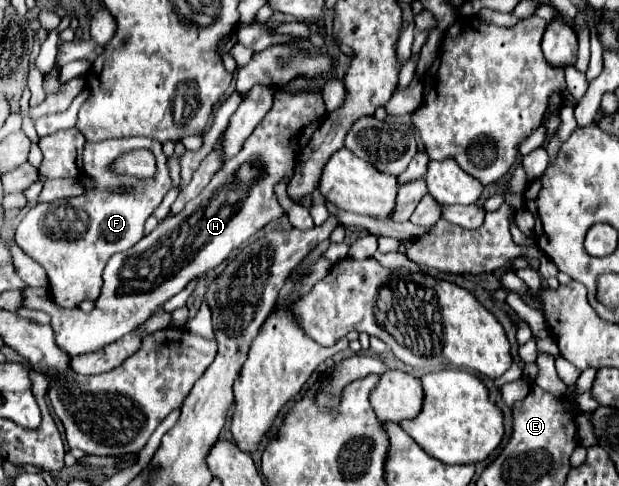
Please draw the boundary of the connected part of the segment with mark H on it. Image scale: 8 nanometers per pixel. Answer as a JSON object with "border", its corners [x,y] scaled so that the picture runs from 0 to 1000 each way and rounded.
{"border":[[[451,183],[438,228],[399,282],[389,311],[360,335],[315,409],[309,409],[292,438],[260,455],[250,475],[231,488],[231,496],[179,529],[166,562],[170,582],[163,607],[147,644],[134,644],[131,636],[99,636],[76,607],[76,595],[57,591],[37,599],[40,632],[60,632],[82,648],[89,706],[111,735],[150,726],[212,685],[270,615],[296,599],[305,578],[344,558],[376,512],[393,504],[431,459],[464,438],[451,422],[441,389],[454,372],[470,372],[480,344],[480,319],[496,302],[506,270],[522,253],[525,237],[525,208],[515,183],[486,183],[480,191]]]}

